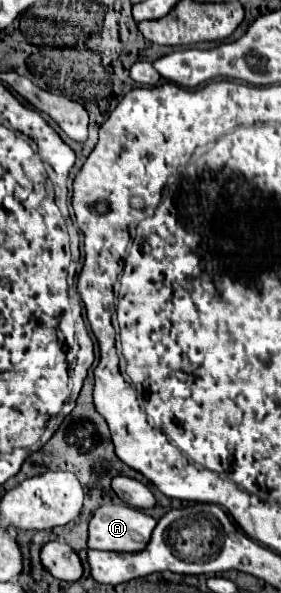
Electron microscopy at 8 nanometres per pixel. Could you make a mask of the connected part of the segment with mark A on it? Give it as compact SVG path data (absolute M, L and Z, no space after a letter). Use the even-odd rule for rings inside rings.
M106 503L98 507L88 523L88 549L100 551L142 551L150 541L152 529L156 527L156 519L144 515L142 511L128 505Z

